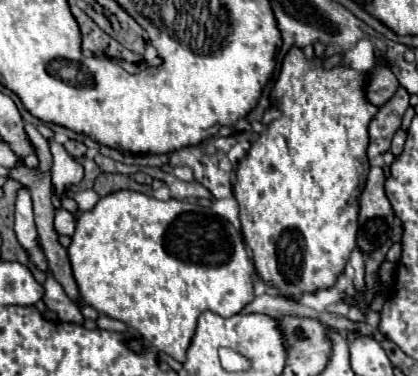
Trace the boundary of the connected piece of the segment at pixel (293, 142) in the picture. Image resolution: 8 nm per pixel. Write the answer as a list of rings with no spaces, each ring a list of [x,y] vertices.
[[[291,49],[287,53],[287,57],[283,59],[283,65],[281,65],[281,75],[275,83],[275,89],[273,89],[273,101],[279,105],[281,109],[281,117],[277,121],[273,121],[269,125],[269,129],[265,133],[261,133],[261,137],[257,139],[257,143],[251,145],[247,157],[237,165],[237,183],[233,187],[233,195],[239,203],[239,219],[241,219],[241,231],[243,231],[243,237],[245,237],[245,243],[247,247],[251,249],[253,253],[253,261],[255,261],[255,273],[267,283],[267,285],[273,285],[281,291],[283,297],[287,299],[297,299],[299,295],[303,293],[315,293],[319,289],[329,289],[335,285],[337,277],[343,273],[345,269],[345,263],[355,247],[355,237],[357,237],[357,213],[359,213],[359,195],[361,195],[361,189],[365,187],[365,181],[367,181],[367,175],[369,175],[369,161],[367,161],[367,143],[369,143],[369,133],[367,133],[367,127],[369,127],[369,121],[373,119],[373,115],[377,113],[377,107],[373,107],[367,99],[365,99],[365,73],[359,73],[359,71],[353,71],[351,67],[347,65],[339,65],[331,71],[325,71],[323,69],[323,59],[313,59],[309,61],[305,57],[305,53],[301,49]]]

